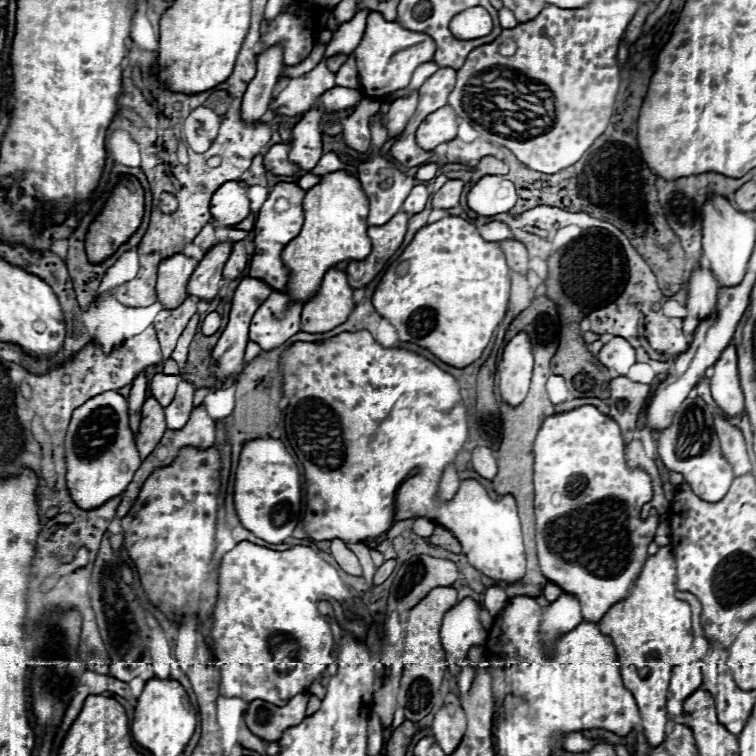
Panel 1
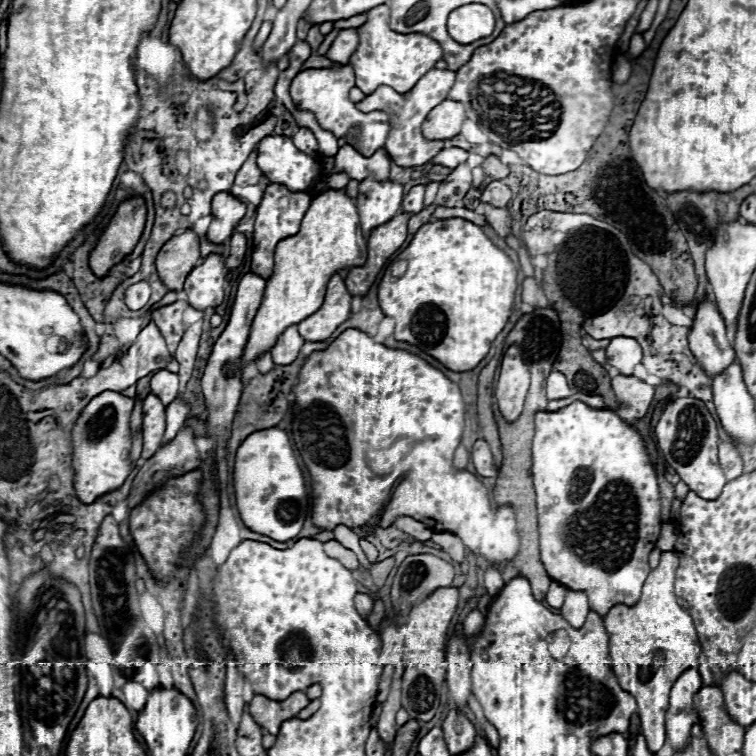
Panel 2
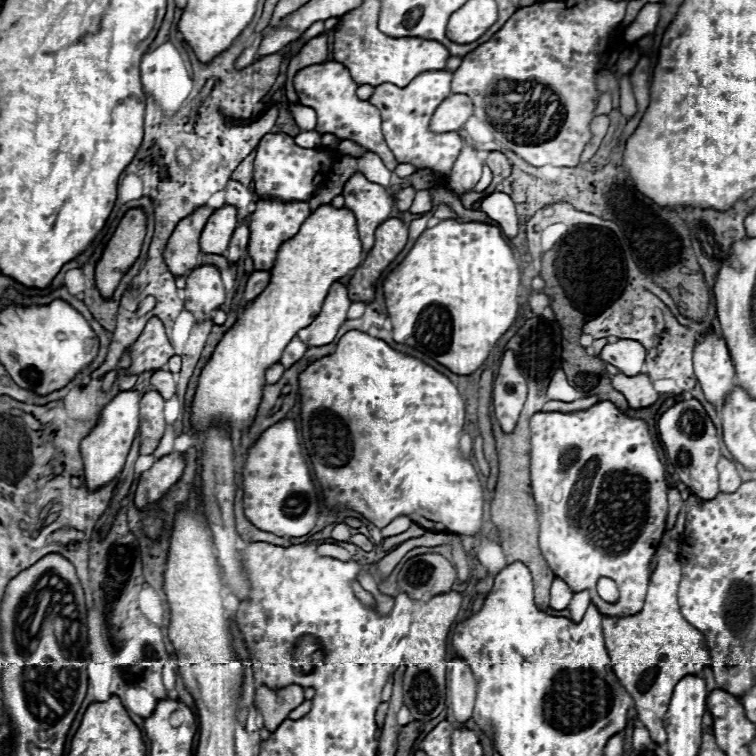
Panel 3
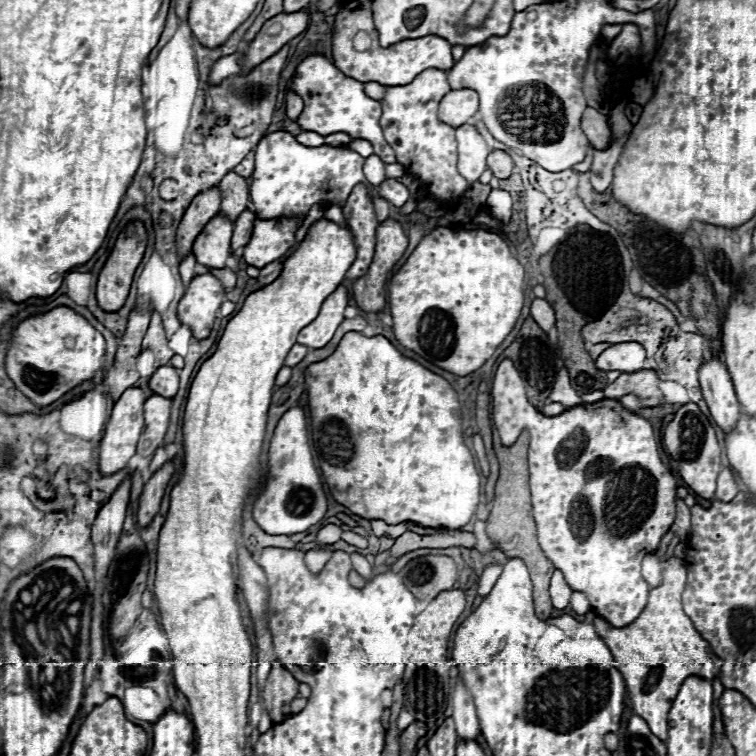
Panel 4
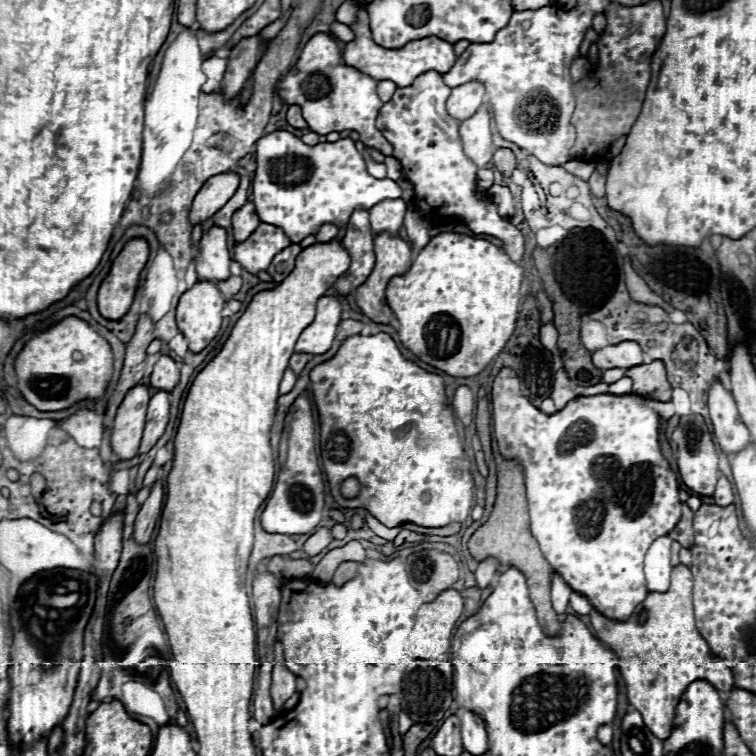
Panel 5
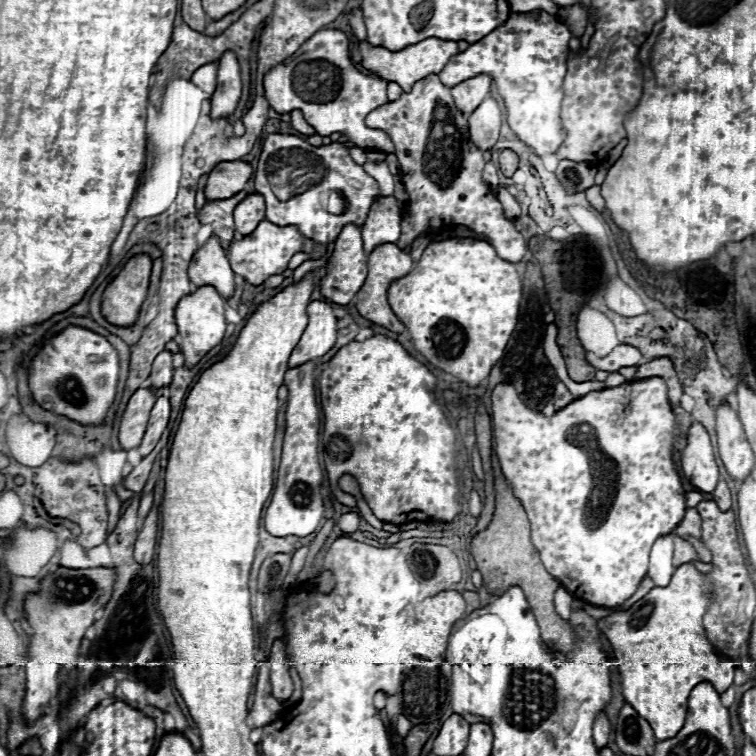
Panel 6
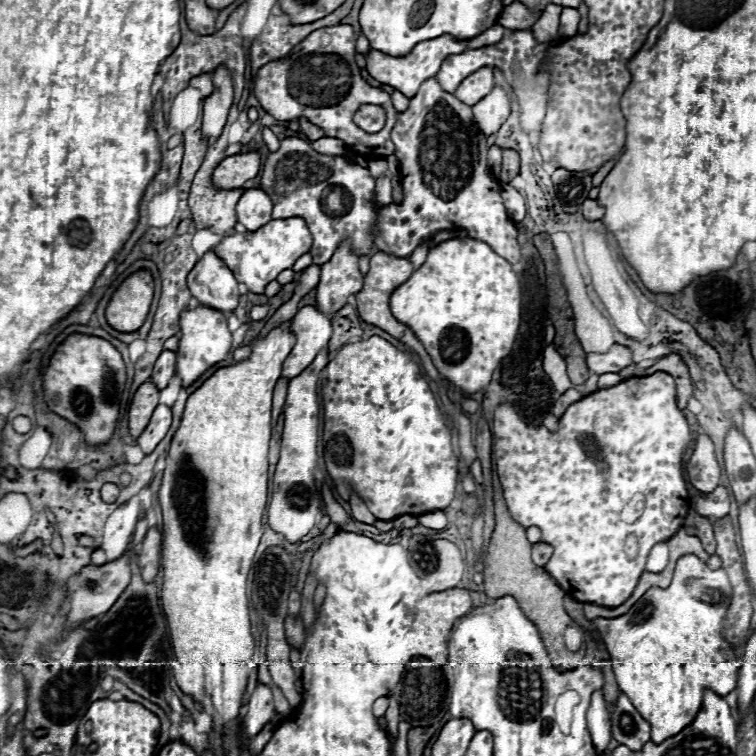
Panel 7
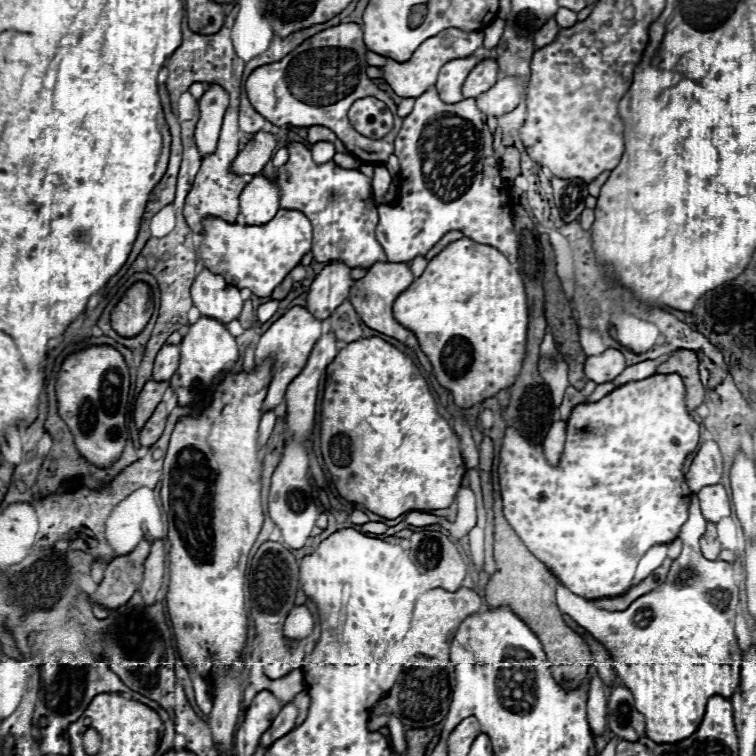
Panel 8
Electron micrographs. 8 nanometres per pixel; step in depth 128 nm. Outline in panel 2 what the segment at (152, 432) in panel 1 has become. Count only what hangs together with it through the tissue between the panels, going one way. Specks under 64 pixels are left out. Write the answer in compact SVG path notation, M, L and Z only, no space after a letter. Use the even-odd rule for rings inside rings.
M148 394L142 402L144 422L142 422L142 436L144 436L144 448L142 448L142 460L148 460L154 456L154 452L162 444L164 436L164 410L166 406L160 402L158 396Z

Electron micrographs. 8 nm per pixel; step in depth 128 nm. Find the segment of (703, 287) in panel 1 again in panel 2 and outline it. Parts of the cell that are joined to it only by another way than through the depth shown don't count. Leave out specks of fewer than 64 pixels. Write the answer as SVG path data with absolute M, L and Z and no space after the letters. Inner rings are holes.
M708 298L698 304L688 340L698 366L710 378L716 378L724 368L736 362L736 352L726 338L724 320Z

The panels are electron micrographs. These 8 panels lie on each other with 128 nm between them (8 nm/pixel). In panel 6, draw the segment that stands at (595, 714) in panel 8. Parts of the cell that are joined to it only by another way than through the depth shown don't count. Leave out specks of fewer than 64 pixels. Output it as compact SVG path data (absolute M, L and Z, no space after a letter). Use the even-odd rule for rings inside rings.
M598 712L596 720L594 720L594 744L598 748L604 748L608 744L608 736L610 736L610 722L606 718L604 712Z

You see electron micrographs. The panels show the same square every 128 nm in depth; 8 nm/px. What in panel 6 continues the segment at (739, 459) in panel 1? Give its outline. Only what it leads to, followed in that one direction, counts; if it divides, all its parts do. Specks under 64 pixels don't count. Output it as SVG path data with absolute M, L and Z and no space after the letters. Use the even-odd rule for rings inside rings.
M718 482L716 490L714 490L712 494L714 494L714 502L718 504L718 508L720 508L722 512L730 510L730 504L732 504L732 500L730 500L730 490L728 490L726 482Z

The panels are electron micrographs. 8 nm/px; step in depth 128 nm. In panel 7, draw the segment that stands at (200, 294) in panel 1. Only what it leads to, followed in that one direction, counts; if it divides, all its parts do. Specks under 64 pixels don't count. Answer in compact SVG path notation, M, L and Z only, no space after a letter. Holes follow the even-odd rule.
M198 306L196 310L186 310L182 312L180 318L180 346L176 350L178 354L178 364L176 364L176 372L182 380L182 386L188 388L192 386L210 366L214 366L216 362L224 360L232 348L232 334L226 326L226 314L206 308L206 306Z

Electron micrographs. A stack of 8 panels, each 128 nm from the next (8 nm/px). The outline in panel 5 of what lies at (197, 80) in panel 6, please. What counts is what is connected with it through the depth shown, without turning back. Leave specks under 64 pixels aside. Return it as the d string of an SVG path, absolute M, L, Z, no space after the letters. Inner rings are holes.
M212 56L212 58L204 60L202 72L208 76L208 80L202 86L202 92L210 94L210 92L216 92L220 88L220 80L222 80L222 76L226 72L226 64L228 64L226 58L218 58L218 56Z

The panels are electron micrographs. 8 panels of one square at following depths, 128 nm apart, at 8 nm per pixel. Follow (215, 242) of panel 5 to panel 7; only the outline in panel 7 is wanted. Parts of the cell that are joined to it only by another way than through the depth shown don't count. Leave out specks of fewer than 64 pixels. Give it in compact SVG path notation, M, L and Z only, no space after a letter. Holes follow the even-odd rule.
M214 252L204 254L192 268L188 288L202 306L220 312L234 312L238 306L238 282Z

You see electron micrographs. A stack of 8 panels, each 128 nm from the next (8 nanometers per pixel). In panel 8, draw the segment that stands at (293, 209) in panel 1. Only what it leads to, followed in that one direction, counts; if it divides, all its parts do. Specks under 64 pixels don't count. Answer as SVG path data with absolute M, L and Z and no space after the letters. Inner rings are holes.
M278 210L278 214L262 226L242 226L220 218L208 218L202 228L204 240L200 244L200 260L204 268L224 276L228 284L240 290L252 290L252 294L260 298L270 296L312 246L310 220L298 210Z

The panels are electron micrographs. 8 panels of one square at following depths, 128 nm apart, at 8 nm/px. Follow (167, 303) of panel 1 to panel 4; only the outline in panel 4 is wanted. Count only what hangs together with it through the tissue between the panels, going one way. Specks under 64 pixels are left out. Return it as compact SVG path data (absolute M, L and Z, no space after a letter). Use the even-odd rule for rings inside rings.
M208 188L208 192L200 192L188 206L180 226L178 226L178 254L180 260L186 258L186 254L192 250L192 244L196 236L202 232L204 224L208 224L210 218L214 218L220 210L222 192L220 188Z

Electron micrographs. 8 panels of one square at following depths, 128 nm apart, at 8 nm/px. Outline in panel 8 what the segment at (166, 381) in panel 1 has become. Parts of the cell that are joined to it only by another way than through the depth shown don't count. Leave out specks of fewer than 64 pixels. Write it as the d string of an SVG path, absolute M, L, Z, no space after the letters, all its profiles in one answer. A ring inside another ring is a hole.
M164 344L164 348L160 348L160 352L156 356L152 380L156 380L156 382L170 380L176 372L178 364L180 364L180 346L178 344Z

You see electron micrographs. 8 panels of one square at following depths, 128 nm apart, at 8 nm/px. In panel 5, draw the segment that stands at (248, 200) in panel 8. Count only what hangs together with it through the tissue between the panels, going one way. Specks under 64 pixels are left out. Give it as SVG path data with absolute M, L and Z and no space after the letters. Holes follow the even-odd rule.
M252 202L244 204L244 208L238 208L232 216L232 230L236 242L244 242L260 224L260 218L256 216L256 208Z

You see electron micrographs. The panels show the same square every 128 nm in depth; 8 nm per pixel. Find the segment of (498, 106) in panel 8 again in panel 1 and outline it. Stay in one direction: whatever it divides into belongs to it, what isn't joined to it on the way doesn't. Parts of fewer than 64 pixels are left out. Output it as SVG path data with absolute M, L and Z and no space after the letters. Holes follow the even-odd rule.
M446 180L446 184L432 194L432 206L446 210L446 208L454 208L460 202L460 194L462 194L464 182L462 180Z

